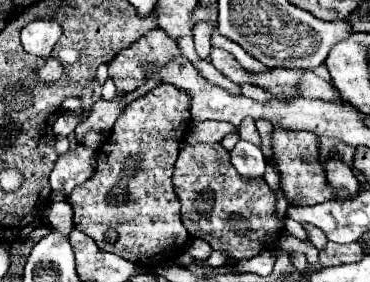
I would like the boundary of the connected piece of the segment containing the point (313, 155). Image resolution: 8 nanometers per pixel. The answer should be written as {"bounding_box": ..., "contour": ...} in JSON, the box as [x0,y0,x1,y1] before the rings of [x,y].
{"bounding_box":[273,128,335,206],"contour":[[[285,128],[273,130],[273,150],[275,150],[275,164],[281,172],[281,188],[289,200],[301,200],[303,206],[321,204],[327,200],[335,200],[335,192],[329,188],[325,180],[325,172],[319,164],[319,152],[317,152],[317,136],[311,132],[293,132]]]}

